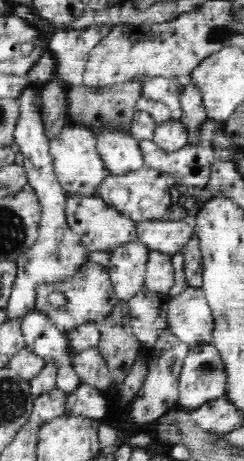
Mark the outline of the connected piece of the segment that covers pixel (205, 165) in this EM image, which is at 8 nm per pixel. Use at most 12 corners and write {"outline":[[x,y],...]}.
{"outline":[[138,140],[145,167],[203,188],[222,157],[210,144],[165,153]]}

